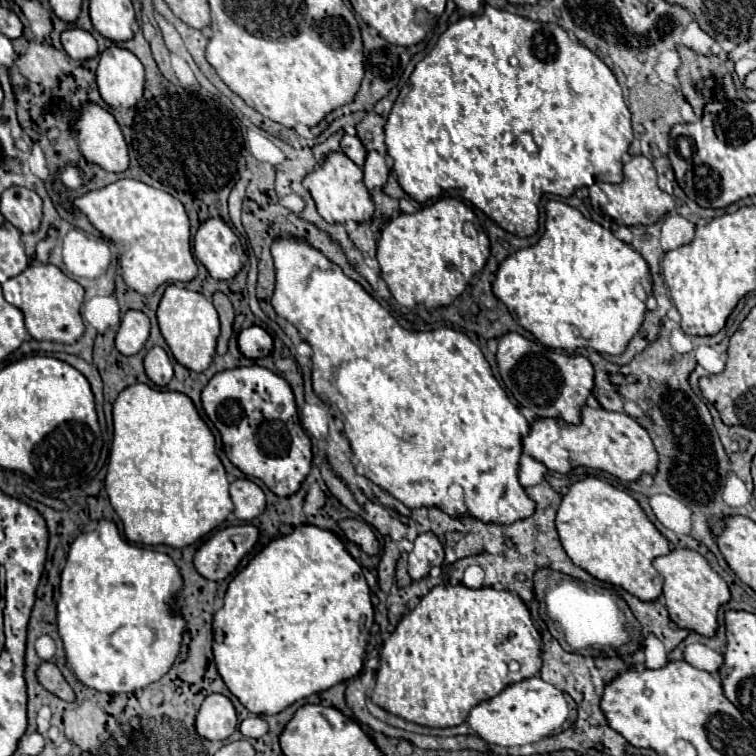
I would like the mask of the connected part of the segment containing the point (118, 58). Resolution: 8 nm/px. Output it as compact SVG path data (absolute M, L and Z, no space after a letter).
M117 44L99 54L97 86L101 98L113 108L131 108L143 96L145 70L141 60Z

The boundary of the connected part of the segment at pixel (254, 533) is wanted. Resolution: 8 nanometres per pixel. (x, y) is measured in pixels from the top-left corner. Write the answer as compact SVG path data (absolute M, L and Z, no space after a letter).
M250 523L221 528L205 540L193 558L197 572L213 582L225 580L255 546L259 530Z

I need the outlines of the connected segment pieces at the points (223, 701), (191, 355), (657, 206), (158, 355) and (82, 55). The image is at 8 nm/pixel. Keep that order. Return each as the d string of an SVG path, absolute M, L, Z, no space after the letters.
M209 694L195 720L195 730L207 740L225 740L237 728L237 714L231 700L223 694Z
M171 284L167 286L161 298L161 304L157 308L157 320L159 320L163 338L169 344L179 364L183 364L185 368L193 372L203 372L211 364L211 356L215 352L215 344L219 336L219 318L217 318L217 310L211 304L211 300L207 300L199 292Z
M633 156L625 164L623 172L625 172L625 178L621 184L595 182L589 187L589 198L593 210L611 217L617 224L625 224L625 226L645 224L645 226L649 226L649 224L655 224L661 216L665 216L667 212L671 212L675 208L673 198L657 186L657 172L649 158Z
M153 346L145 356L145 372L157 386L167 386L173 378L173 364L161 346Z
M67 28L61 34L61 44L65 48L65 52L75 58L75 60L85 60L85 58L93 58L97 54L97 40L81 30L81 28Z

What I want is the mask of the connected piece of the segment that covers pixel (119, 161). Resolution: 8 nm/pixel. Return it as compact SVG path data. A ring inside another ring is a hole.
M85 104L77 112L77 142L85 160L107 172L125 172L129 166L127 144L115 116L99 104Z

